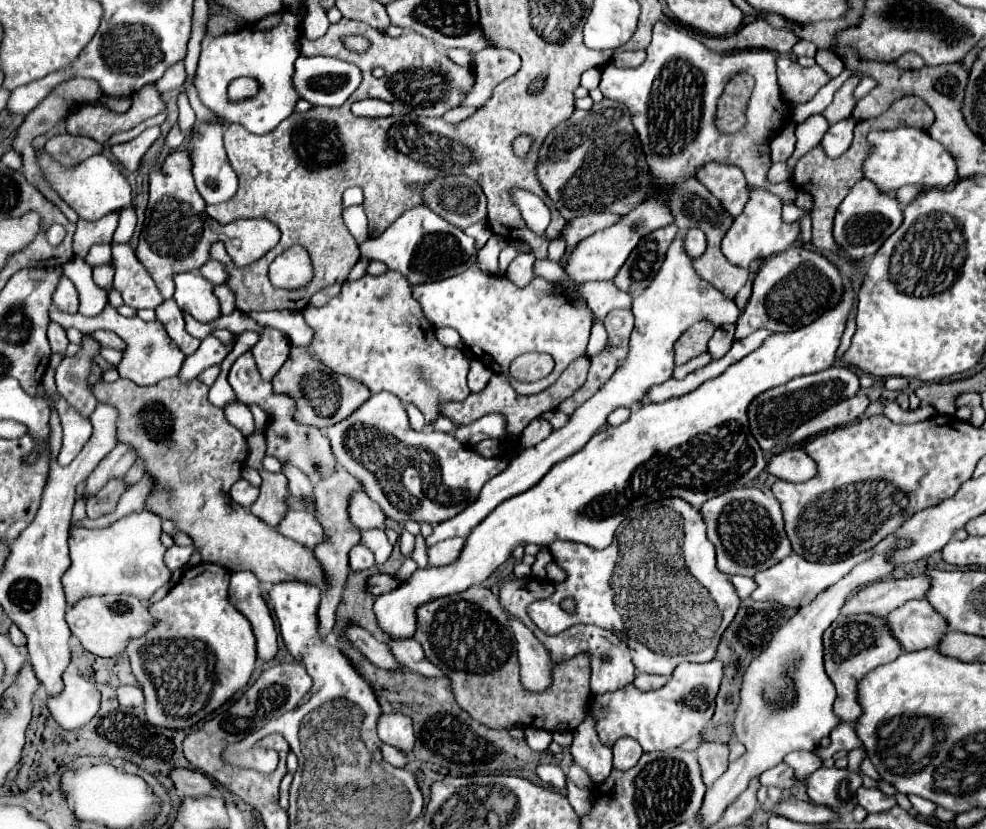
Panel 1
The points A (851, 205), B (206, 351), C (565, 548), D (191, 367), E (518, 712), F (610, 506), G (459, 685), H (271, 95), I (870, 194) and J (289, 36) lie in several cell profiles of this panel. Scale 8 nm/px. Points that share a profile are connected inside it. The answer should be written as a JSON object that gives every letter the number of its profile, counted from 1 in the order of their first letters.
{"A":1,"B":2,"C":3,"D":2,"E":4,"F":5,"G":4,"H":6,"I":1,"J":6}

